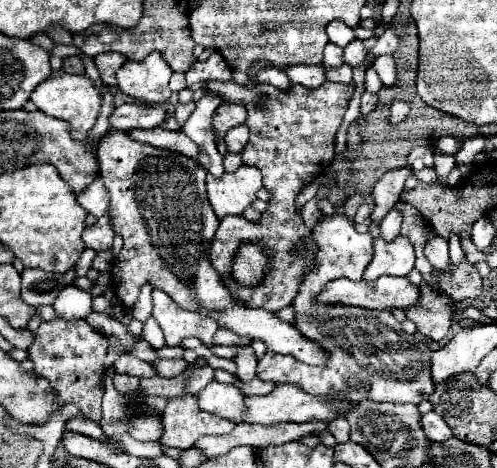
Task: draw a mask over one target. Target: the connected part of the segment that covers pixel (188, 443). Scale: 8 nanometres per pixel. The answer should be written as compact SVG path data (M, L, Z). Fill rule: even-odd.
M194 394L170 398L164 412L160 414L160 420L164 428L160 444L182 450L192 448L200 436L228 434L236 426L218 414L200 410L198 398Z

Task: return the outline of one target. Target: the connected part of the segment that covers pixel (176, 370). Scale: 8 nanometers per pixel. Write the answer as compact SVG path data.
M158 360L158 362L154 362L152 366L158 370L160 376L164 376L164 378L174 378L174 376L178 376L182 370L186 370L188 362L186 362L186 360Z

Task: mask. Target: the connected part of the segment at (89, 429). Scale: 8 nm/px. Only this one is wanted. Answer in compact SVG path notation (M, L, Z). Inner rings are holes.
M78 414L78 416L70 418L70 420L66 420L64 426L66 426L66 430L70 430L70 432L78 432L78 434L84 434L84 436L90 436L90 438L96 438L96 440L106 438L104 432L102 432L102 428L100 428L98 424L94 424L94 422L90 422L88 418L84 418L82 414Z

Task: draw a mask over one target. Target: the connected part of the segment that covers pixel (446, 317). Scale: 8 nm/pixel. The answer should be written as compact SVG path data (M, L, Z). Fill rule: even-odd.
M420 282L420 298L418 304L406 308L406 318L410 318L420 336L432 338L432 340L442 340L452 324L452 302L438 298L432 288L426 282Z

